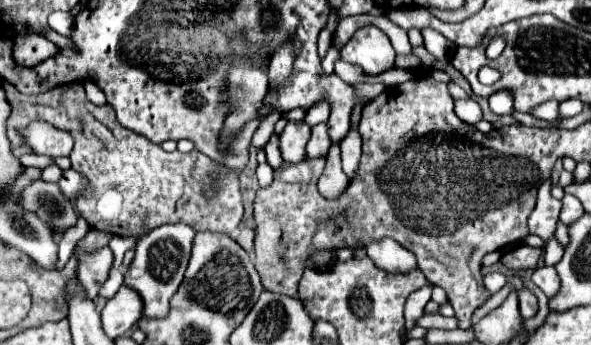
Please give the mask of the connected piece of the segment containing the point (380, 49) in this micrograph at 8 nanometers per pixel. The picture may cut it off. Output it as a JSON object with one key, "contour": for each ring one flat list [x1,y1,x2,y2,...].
{"contour":[[362,27,342,47,342,59,360,65,368,75,380,75,394,67,394,47,378,27]]}

